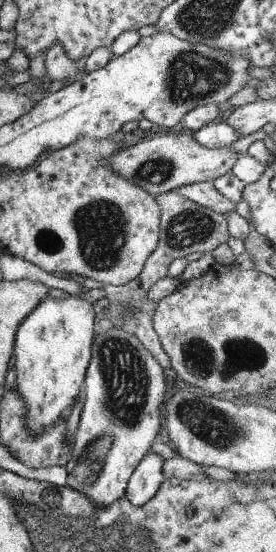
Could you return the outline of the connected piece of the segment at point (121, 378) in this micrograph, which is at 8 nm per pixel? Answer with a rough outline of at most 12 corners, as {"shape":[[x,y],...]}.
{"shape":[[136,336],[90,345],[65,485],[104,509],[155,443],[166,383]]}

